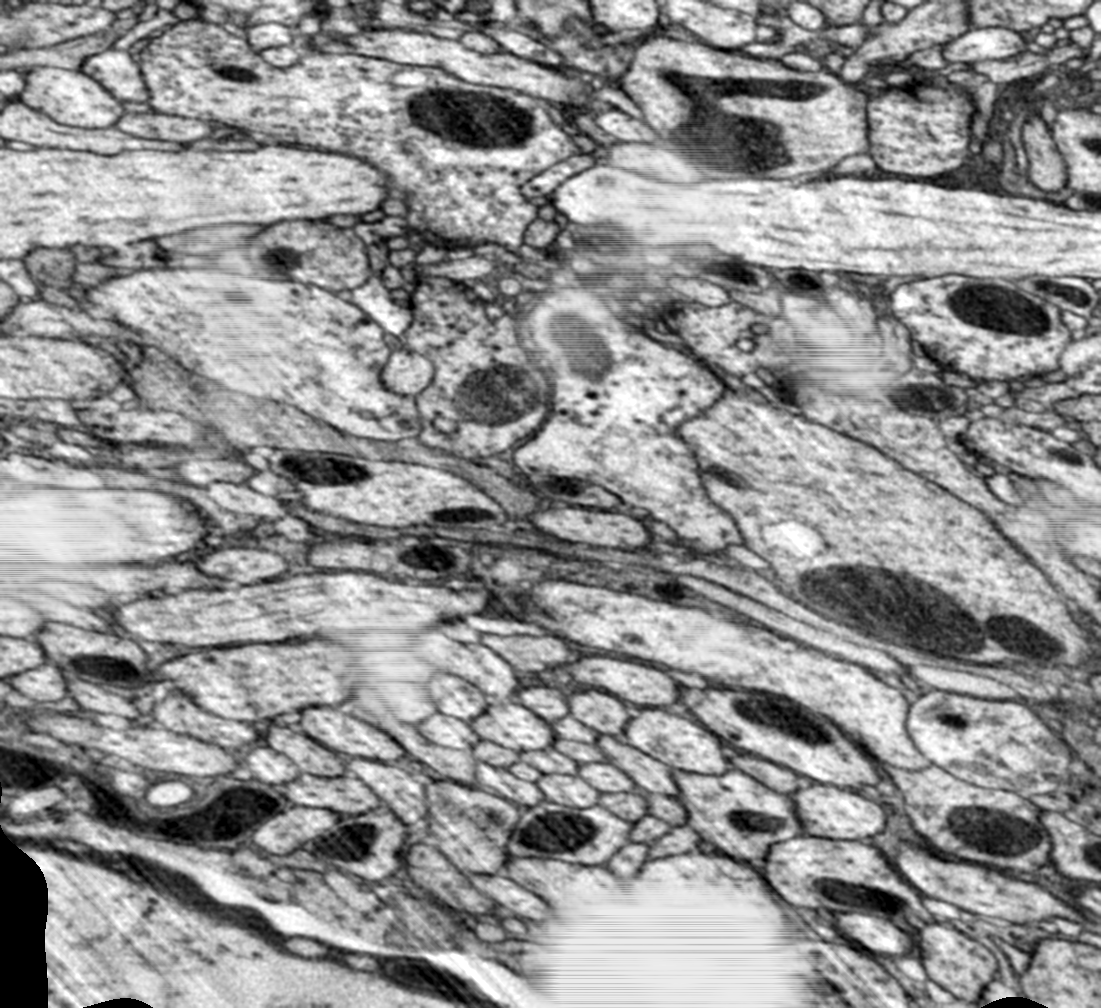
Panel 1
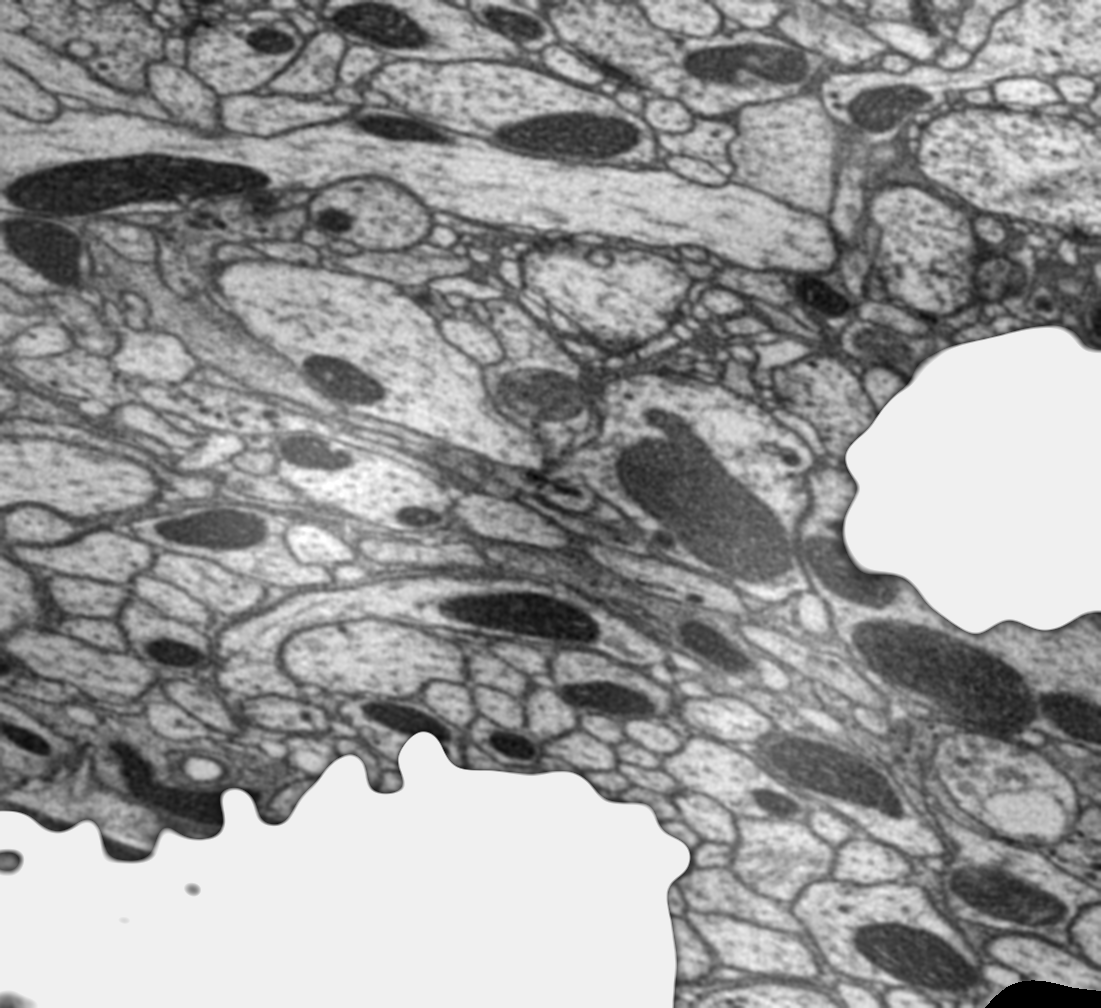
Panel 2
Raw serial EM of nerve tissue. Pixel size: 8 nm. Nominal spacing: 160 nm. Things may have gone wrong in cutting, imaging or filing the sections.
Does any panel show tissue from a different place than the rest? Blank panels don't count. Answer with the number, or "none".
none

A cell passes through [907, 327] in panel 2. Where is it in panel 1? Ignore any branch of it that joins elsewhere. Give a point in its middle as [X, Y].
[897, 355]

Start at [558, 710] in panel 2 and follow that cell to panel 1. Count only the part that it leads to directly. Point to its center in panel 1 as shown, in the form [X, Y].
[495, 676]

